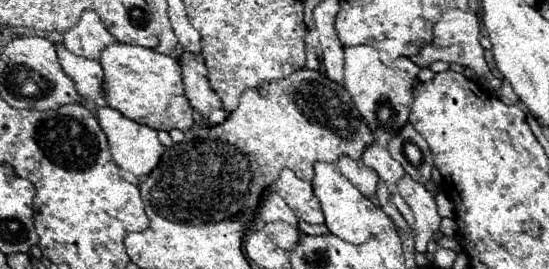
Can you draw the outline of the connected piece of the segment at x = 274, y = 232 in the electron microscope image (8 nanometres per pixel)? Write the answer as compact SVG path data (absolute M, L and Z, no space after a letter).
M268 222L268 224L264 226L264 232L266 232L266 234L270 236L270 240L272 240L278 248L282 248L282 250L292 250L292 248L296 246L298 236L300 236L300 232L298 232L294 226L286 224L286 222Z

